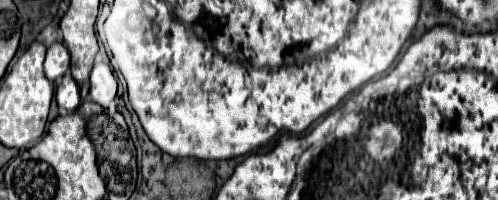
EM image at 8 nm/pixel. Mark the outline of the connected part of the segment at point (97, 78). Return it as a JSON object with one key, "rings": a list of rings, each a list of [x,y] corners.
{"rings":[[[97,62],[91,72],[89,98],[95,104],[101,104],[103,108],[107,108],[109,102],[115,100],[115,94],[117,94],[117,78],[115,78],[111,66],[105,62]]]}

